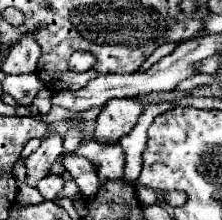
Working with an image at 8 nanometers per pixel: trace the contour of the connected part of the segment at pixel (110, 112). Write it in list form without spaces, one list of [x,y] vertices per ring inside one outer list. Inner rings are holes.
[[[113,98],[103,106],[103,112],[97,118],[97,128],[93,140],[97,144],[117,144],[119,138],[127,136],[145,104],[139,98]]]

